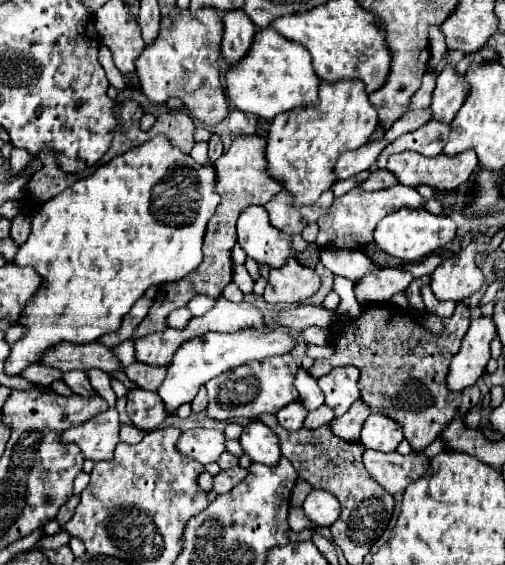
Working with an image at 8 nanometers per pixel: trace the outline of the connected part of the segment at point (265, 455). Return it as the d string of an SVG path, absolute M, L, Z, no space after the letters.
M252 422L244 428L240 444L246 452L246 456L252 458L252 462L260 462L266 466L276 466L282 458L278 436L262 422Z

